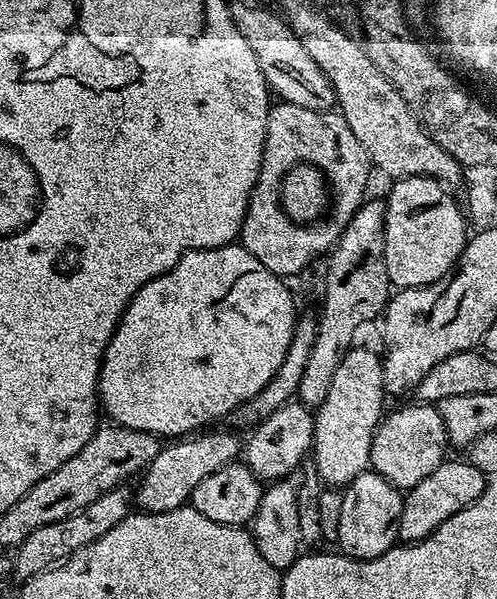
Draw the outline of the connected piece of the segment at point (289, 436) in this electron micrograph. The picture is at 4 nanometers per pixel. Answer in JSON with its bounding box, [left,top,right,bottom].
[245,402,315,482]

